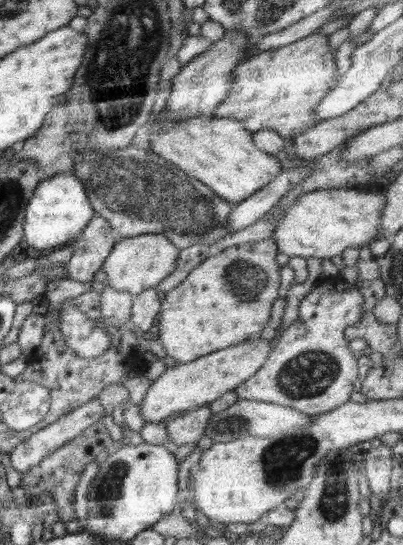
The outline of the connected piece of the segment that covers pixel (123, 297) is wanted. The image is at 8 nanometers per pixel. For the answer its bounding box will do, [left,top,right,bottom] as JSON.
[101,285,136,326]

